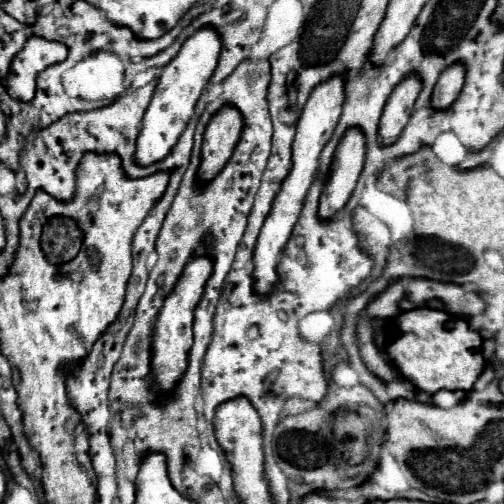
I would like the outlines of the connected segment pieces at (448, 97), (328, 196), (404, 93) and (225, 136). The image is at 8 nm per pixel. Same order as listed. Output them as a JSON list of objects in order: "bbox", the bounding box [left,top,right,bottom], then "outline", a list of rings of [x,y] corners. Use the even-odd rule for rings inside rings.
[{"bbox":[430,64,464,110],"outline":[[[452,64],[448,66],[436,86],[434,86],[434,92],[432,92],[432,98],[430,98],[430,106],[434,110],[446,110],[452,106],[452,102],[456,100],[456,96],[460,94],[462,90],[462,84],[464,84],[464,66],[462,64]]]},{"bbox":[318,128,364,220],"outline":[[[350,128],[336,148],[332,168],[320,194],[318,218],[332,220],[348,202],[364,166],[364,134]]]},{"bbox":[378,76,422,146],"outline":[[[408,76],[390,94],[390,98],[384,106],[380,124],[378,124],[378,136],[380,136],[382,146],[394,144],[398,140],[398,136],[402,134],[402,130],[408,124],[408,118],[412,114],[420,88],[422,88],[420,80],[416,76]]]},{"bbox":[196,108,240,186],"outline":[[[222,108],[208,124],[202,142],[202,156],[196,174],[196,182],[200,186],[208,184],[230,160],[232,148],[240,138],[240,112],[236,108]]]}]

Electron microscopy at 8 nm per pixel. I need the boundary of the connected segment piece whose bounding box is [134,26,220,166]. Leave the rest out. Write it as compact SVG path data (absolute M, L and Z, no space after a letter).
M206 26L206 28L198 30L194 36L190 36L182 44L178 56L168 66L162 68L156 92L152 96L150 106L144 112L142 128L140 128L140 134L136 140L134 162L138 166L150 166L154 162L160 162L174 148L180 134L186 130L186 126L194 114L194 106L218 64L218 56L220 56L220 36L216 36L214 28Z

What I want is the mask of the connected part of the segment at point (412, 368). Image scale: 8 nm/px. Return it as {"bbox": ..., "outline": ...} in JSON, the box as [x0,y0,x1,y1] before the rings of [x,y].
{"bbox":[388,308,484,394],"outline":[[[416,308],[398,316],[398,328],[402,334],[388,346],[388,354],[406,380],[426,394],[436,394],[438,390],[472,390],[484,370],[484,340],[476,330],[470,330],[466,320],[440,310]]]}

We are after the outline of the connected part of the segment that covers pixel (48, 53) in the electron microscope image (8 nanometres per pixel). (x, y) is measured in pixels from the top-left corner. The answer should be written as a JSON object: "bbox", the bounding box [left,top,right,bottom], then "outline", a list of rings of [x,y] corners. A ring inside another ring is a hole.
{"bbox":[8,36,64,102],"outline":[[[32,36],[10,66],[10,72],[8,72],[10,96],[22,102],[30,102],[36,90],[36,82],[34,82],[36,74],[62,60],[64,60],[62,42],[50,42],[50,40],[40,40]]]}

